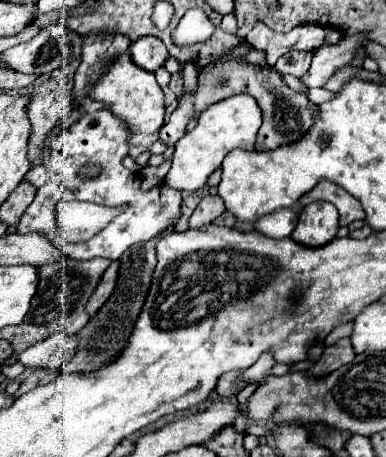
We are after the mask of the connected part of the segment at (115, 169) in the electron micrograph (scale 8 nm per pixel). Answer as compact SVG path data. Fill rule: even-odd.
M99 110L93 114L85 114L81 120L77 120L73 126L63 130L51 143L51 178L37 190L35 200L29 204L25 214L21 216L17 224L17 232L41 232L45 238L49 238L55 246L61 248L65 258L75 260L91 260L97 256L119 260L123 252L139 242L147 242L155 238L159 232L167 230L169 226L177 224L181 216L181 200L183 194L179 190L173 190L165 186L165 196L161 196L161 188L151 188L149 192L141 190L141 176L127 170L121 160L129 152L127 142L127 128L125 122L119 120L109 110ZM83 166L99 166L101 174L93 180L81 180L77 176L77 170ZM59 200L88 201L111 208L125 206L125 220L111 220L107 228L103 228L97 236L93 236L89 242L83 244L67 244L59 232L55 222L55 206Z

